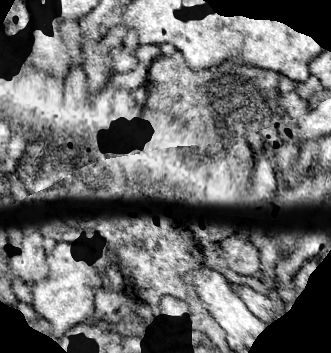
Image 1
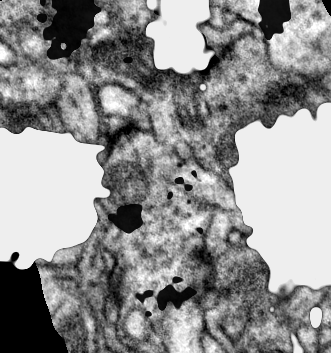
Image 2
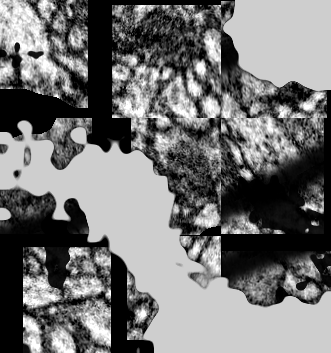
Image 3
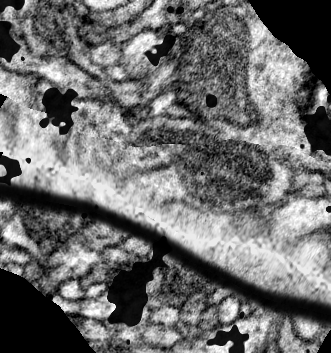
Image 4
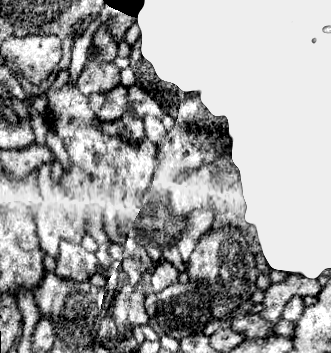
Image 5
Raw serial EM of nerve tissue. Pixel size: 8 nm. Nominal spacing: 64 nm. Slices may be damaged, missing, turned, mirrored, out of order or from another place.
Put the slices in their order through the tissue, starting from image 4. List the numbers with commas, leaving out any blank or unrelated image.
4, 3, 5, 2, 1

